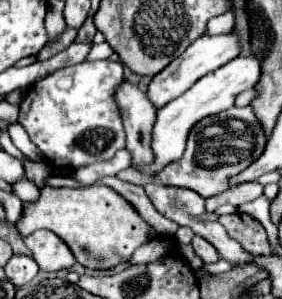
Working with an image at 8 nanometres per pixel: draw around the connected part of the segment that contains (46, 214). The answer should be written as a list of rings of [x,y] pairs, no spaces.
[[[103,184],[89,188],[45,186],[35,204],[25,204],[23,218],[17,226],[21,234],[31,234],[39,228],[55,232],[71,248],[77,262],[89,270],[111,270],[117,264],[127,262],[141,244],[155,238],[155,230],[139,212],[113,188]]]

